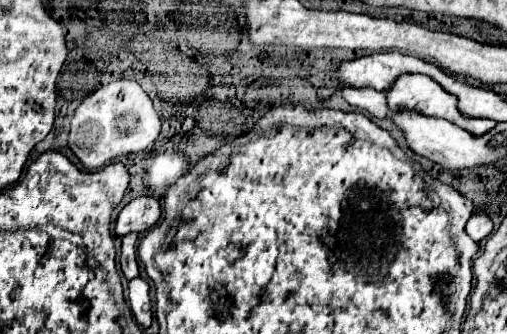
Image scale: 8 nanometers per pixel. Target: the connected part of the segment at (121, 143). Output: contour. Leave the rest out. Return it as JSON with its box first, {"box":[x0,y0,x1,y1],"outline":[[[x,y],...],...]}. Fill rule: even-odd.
{"box":[67,80,159,170],"outline":[[[119,80],[97,88],[77,106],[71,118],[67,146],[87,170],[95,170],[121,154],[143,152],[155,142],[159,132],[159,116],[143,88],[135,80]]]}

